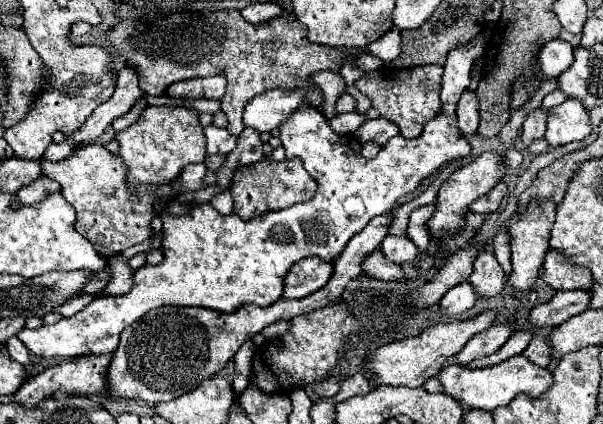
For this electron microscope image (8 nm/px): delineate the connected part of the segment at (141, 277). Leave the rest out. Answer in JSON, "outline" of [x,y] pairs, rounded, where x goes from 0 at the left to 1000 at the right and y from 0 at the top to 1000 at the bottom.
{"outline":[[[753,113],[743,127],[736,179],[733,179],[733,259],[720,283],[713,283],[703,302],[703,311],[693,325],[673,330],[667,316],[653,321],[617,377],[607,377],[597,363],[597,335],[584,316],[557,316],[544,302],[541,278],[531,269],[531,259],[517,250],[498,250],[491,264],[484,264],[468,292],[464,292],[464,330],[474,349],[478,373],[498,373],[504,382],[504,396],[511,410],[527,429],[527,448],[517,472],[478,486],[461,500],[441,500],[438,509],[421,509],[418,524],[405,524],[391,505],[365,505],[348,481],[322,486],[305,509],[279,509],[272,505],[272,571],[269,594],[272,613],[262,627],[235,627],[222,642],[222,679],[206,698],[189,703],[163,703],[149,712],[139,731],[133,731],[126,745],[116,745],[103,759],[93,759],[86,769],[73,769],[63,778],[36,778],[33,802],[40,816],[63,844],[76,849],[113,849],[129,844],[143,835],[186,835],[196,816],[199,783],[222,764],[229,750],[235,750],[245,731],[265,726],[265,722],[338,722],[362,736],[388,736],[405,717],[425,717],[425,722],[448,722],[461,712],[471,693],[471,651],[481,642],[481,632],[511,604],[527,604],[537,618],[554,618],[567,590],[574,585],[577,566],[594,552],[620,509],[647,505],[660,491],[663,467],[673,458],[683,458],[693,448],[700,425],[706,425],[713,410],[720,410],[733,387],[776,373],[779,368],[779,340],[773,321],[756,302],[756,245],[766,226],[766,217],[779,203],[786,156],[786,123],[766,123],[766,113]]]}

